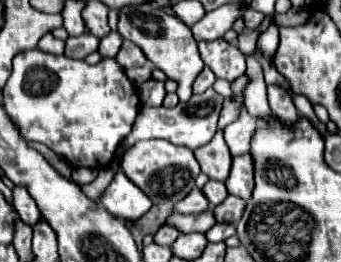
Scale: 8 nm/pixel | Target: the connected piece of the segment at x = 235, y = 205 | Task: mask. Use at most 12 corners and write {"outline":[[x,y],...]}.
{"outline":[[228,195],[214,207],[218,223],[238,223],[244,199]]}

